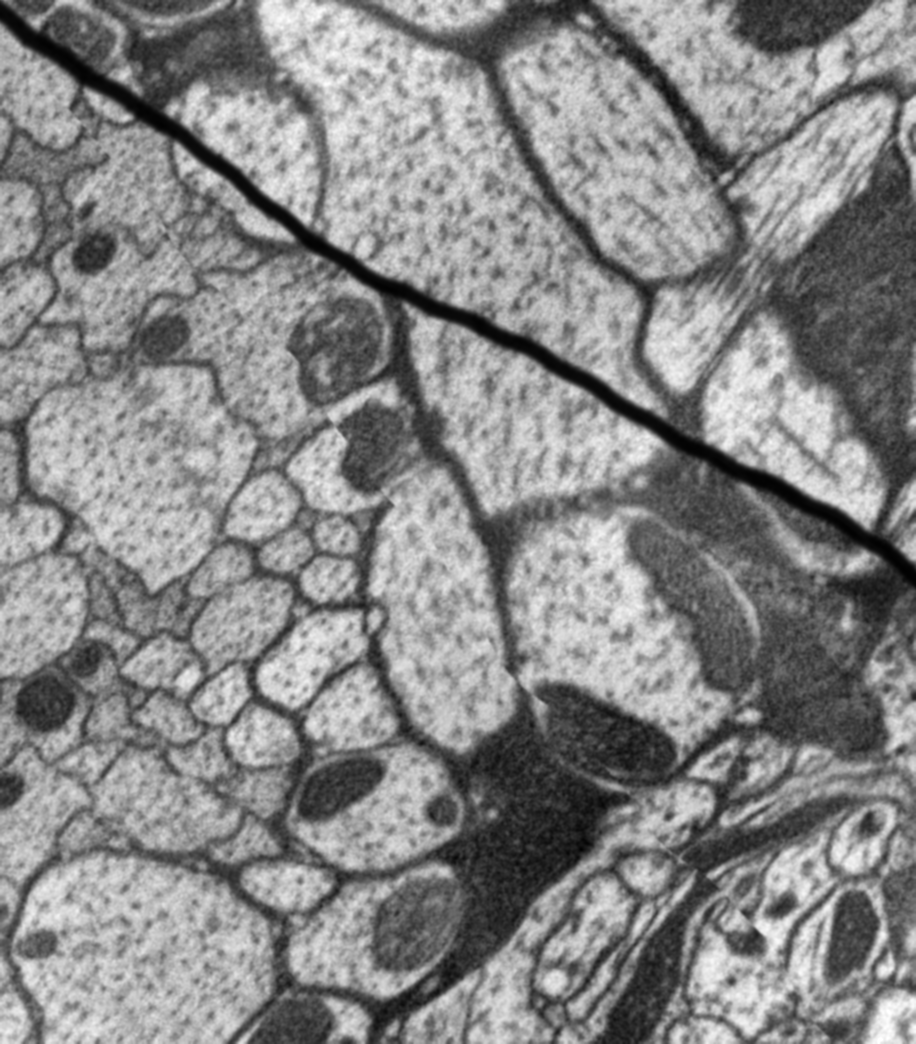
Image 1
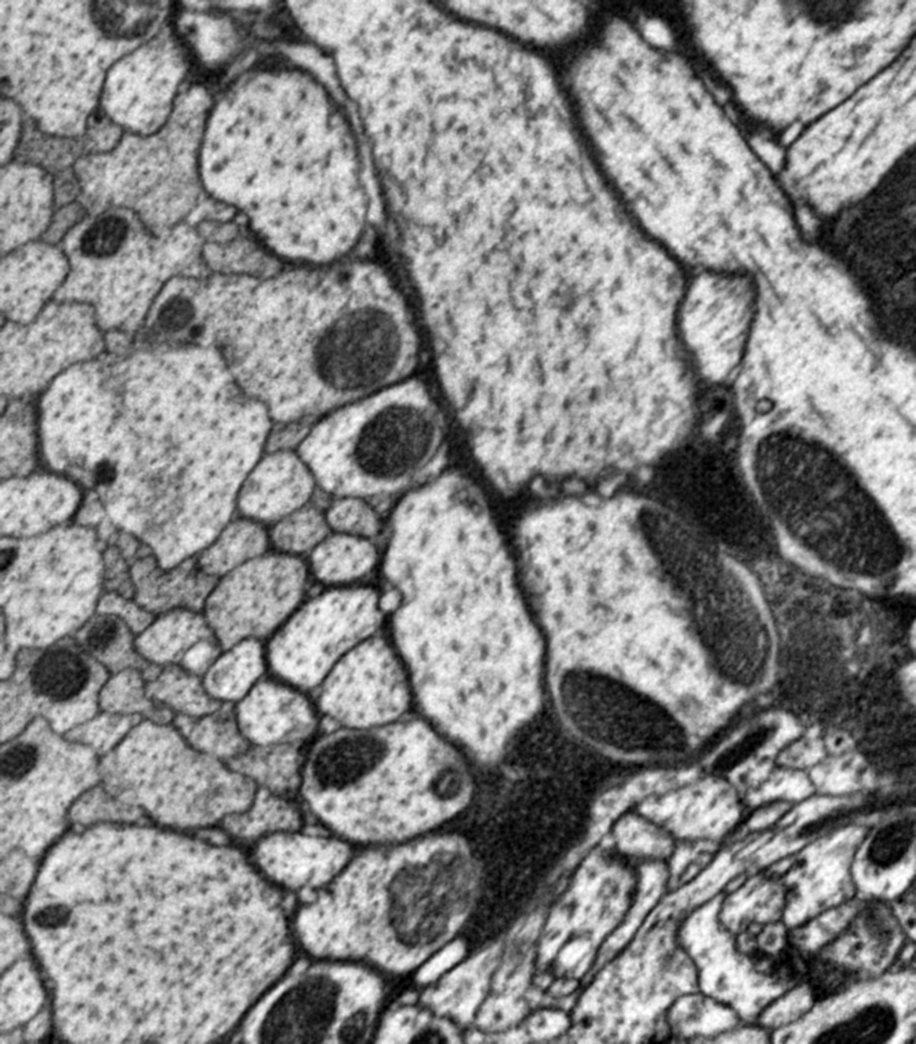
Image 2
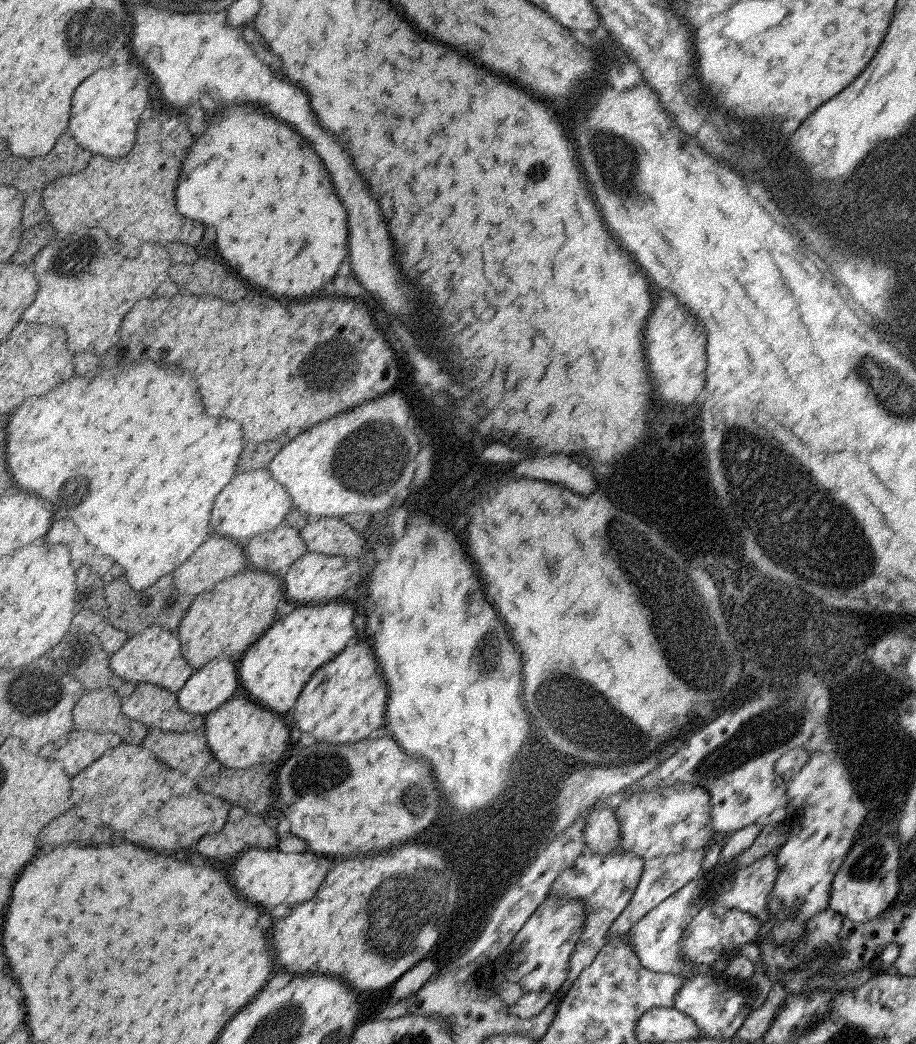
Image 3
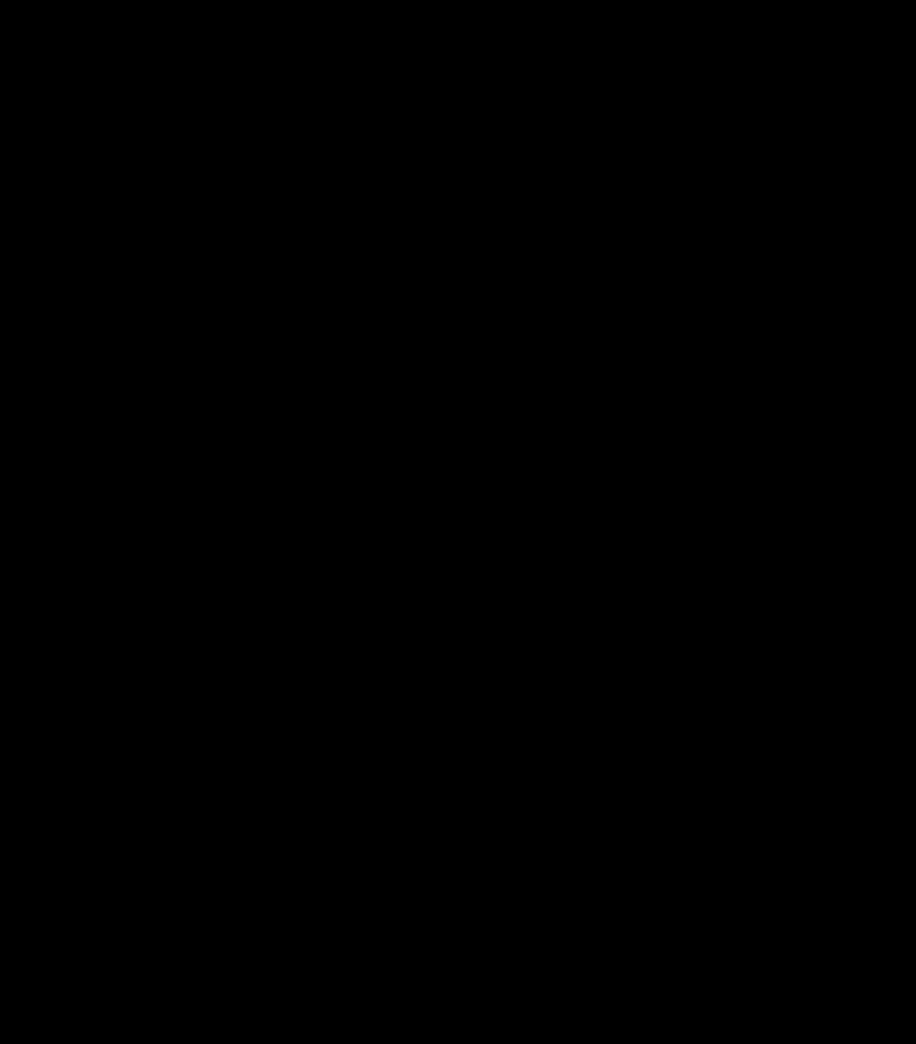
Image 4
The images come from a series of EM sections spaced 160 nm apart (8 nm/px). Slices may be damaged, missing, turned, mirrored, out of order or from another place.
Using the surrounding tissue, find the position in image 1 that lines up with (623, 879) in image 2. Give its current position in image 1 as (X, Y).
(610, 899)

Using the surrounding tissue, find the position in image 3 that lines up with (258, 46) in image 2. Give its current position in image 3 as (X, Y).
(228, 65)

